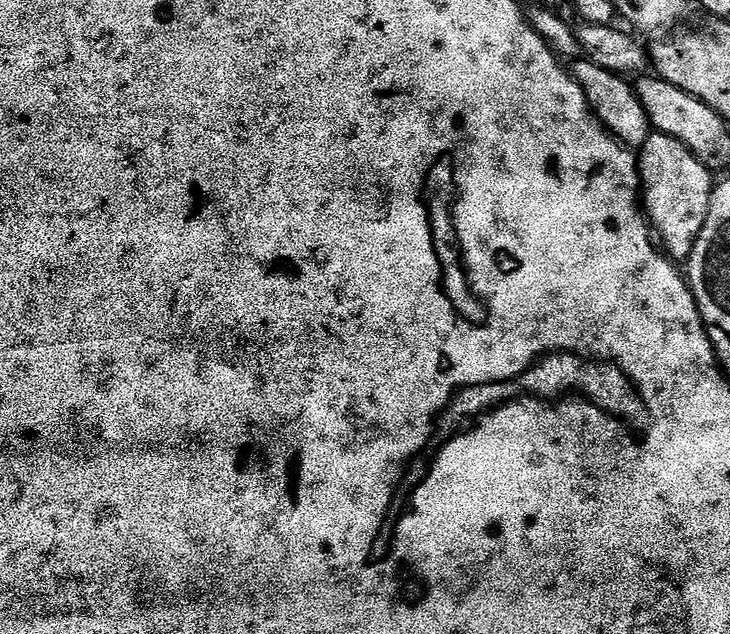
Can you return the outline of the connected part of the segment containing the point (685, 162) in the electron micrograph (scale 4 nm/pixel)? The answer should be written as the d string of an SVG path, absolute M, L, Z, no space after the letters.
M653 131L648 141L638 150L638 163L640 165L640 182L643 188L642 207L651 227L658 233L659 239L660 236L664 239L663 251L673 261L687 261L698 242L698 234L702 234L702 226L706 222L706 214L710 210L710 198L714 187L713 173L678 138L670 138L658 131Z

